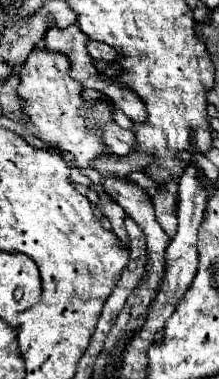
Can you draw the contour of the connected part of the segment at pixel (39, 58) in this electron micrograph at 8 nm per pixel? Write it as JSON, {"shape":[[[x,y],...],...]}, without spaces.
{"shape":[[[36,48],[30,52],[26,66],[20,74],[20,86],[18,94],[26,102],[24,110],[28,112],[32,124],[38,130],[38,138],[44,140],[46,144],[56,142],[60,150],[70,152],[76,158],[76,166],[90,178],[92,188],[102,194],[102,182],[106,178],[120,178],[118,174],[112,172],[100,172],[92,166],[94,158],[100,158],[106,150],[104,144],[104,126],[114,122],[114,112],[112,104],[108,100],[92,100],[92,108],[88,108],[88,100],[82,96],[84,86],[70,78],[70,62],[64,54],[58,52],[48,52],[46,48]]]}

